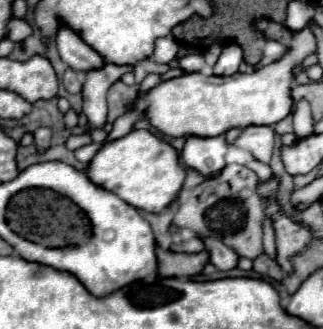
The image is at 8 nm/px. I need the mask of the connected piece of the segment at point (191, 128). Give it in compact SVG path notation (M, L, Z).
M289 49L281 61L261 67L251 75L235 73L229 77L207 77L201 73L185 73L181 77L161 81L143 95L147 103L145 119L149 119L149 123L167 137L215 137L231 127L275 125L291 113L291 71L305 57L307 55L297 61L291 57Z

